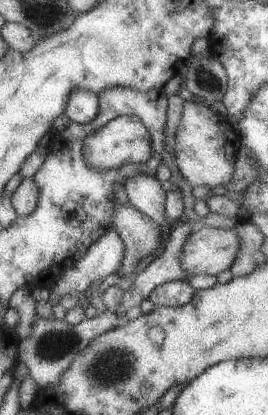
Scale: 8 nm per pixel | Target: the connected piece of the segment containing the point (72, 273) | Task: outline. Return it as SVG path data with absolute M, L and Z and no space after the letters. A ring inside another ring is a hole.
M112 226L103 234L88 252L69 266L54 284L55 293L62 298L65 294L73 294L86 299L86 290L90 290L90 283L98 277L105 278L111 273L117 273L125 257L125 244L120 233Z

